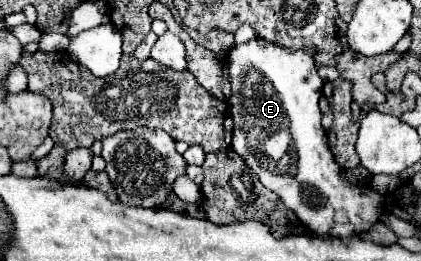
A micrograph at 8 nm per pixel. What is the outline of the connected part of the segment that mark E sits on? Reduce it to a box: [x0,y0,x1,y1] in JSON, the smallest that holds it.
[228,38,384,238]

